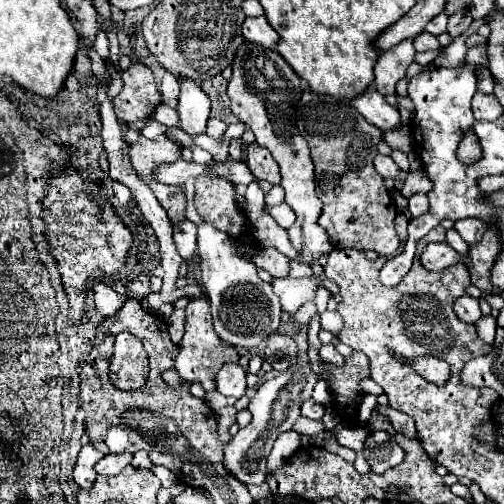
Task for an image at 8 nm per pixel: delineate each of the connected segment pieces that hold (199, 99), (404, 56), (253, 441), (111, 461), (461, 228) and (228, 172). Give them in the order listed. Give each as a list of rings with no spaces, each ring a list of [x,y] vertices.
[[[179,79],[179,127],[189,135],[205,133],[207,119],[211,113],[211,101],[199,83],[191,79]]]
[[[407,39],[405,43],[399,43],[397,47],[385,51],[379,55],[375,63],[375,89],[381,95],[393,95],[395,85],[399,79],[405,77],[407,67],[413,63],[413,41]]]
[[[305,301],[295,313],[289,315],[289,319],[299,325],[297,333],[291,335],[291,339],[297,343],[297,359],[285,373],[277,373],[259,385],[257,393],[251,397],[251,403],[247,407],[253,415],[253,421],[247,427],[239,429],[237,435],[231,439],[231,443],[225,447],[225,467],[229,467],[229,471],[237,479],[241,479],[241,483],[245,483],[245,485],[261,485],[265,481],[267,455],[269,455],[277,435],[283,431],[289,431],[293,427],[293,423],[301,415],[299,413],[301,403],[311,397],[311,391],[317,383],[317,375],[311,371],[311,363],[307,357],[307,329],[315,315],[317,315],[317,309],[315,309],[313,301]]]
[[[119,453],[119,455],[105,455],[101,461],[95,463],[95,471],[99,475],[119,475],[123,467],[129,465],[131,453]]]
[[[467,217],[467,219],[461,219],[455,223],[455,229],[459,231],[459,235],[471,245],[471,243],[477,243],[477,239],[481,239],[481,235],[485,233],[485,223],[481,219],[473,219],[473,217]]]
[[[213,163],[213,167],[209,167],[209,175],[211,177],[219,177],[219,179],[227,179],[229,183],[243,183],[243,185],[249,185],[255,181],[253,173],[249,171],[249,167],[245,163],[225,163],[225,165],[219,165],[219,163]]]

